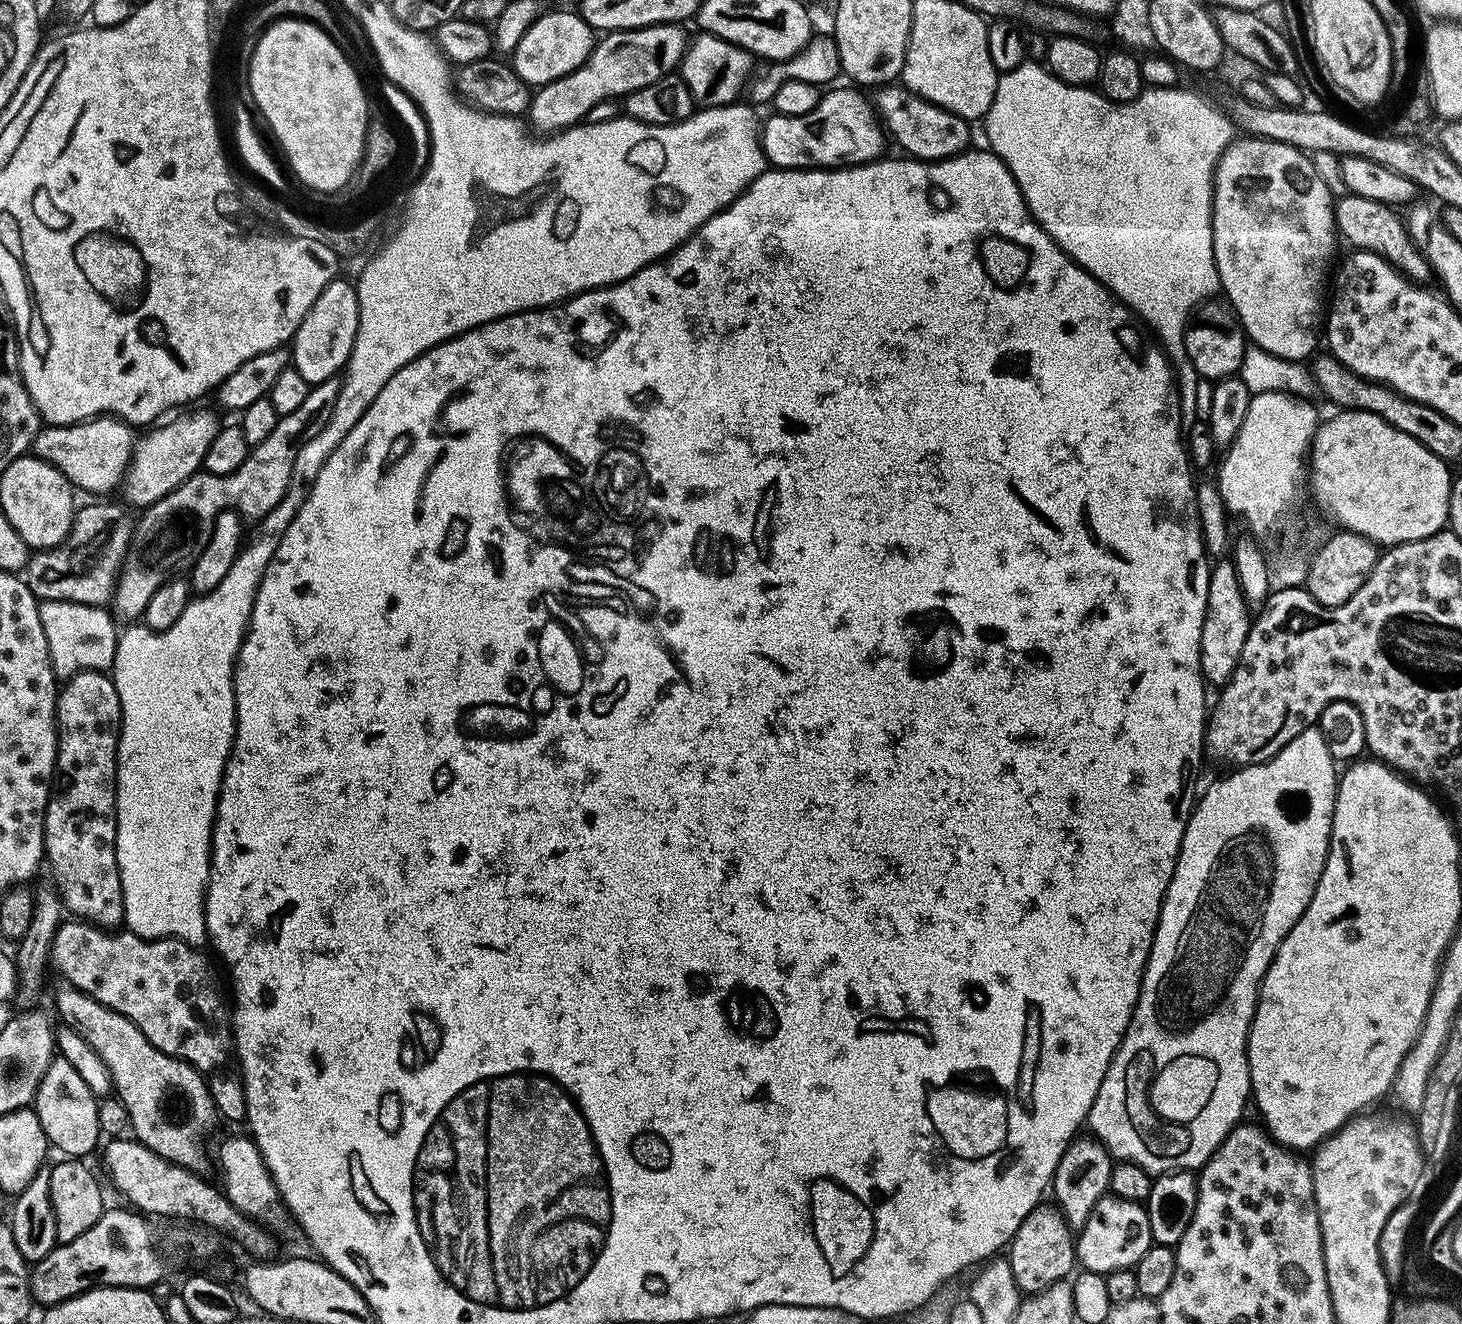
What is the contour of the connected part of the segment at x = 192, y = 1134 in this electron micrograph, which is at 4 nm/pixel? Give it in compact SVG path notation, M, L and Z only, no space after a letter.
M61 979L53 990L56 999L55 1015L72 1028L106 1062L112 1075L115 1095L120 1095L128 1120L132 1123L135 1139L146 1145L154 1154L172 1164L188 1168L194 1173L207 1173L208 1148L204 1139L218 1121L216 1104L208 1089L208 1080L185 1060L166 1054L142 1034L140 1027L130 1018L110 1010L102 1002L90 998L75 988L69 980Z

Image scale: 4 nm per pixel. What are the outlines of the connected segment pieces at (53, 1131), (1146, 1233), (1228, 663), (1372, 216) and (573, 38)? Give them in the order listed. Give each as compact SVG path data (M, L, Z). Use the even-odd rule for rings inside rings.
M53 1058L36 1091L34 1110L49 1145L68 1158L88 1158L100 1140L100 1108L98 1097L85 1080L62 1058Z
M1111 1194L1098 1198L1090 1218L1078 1229L1075 1237L1076 1262L1085 1272L1107 1276L1109 1272L1126 1272L1135 1269L1136 1263L1152 1248L1148 1209L1139 1200L1127 1200Z
M1224 558L1211 565L1208 574L1208 593L1206 594L1206 614L1202 622L1202 642L1200 643L1200 672L1205 681L1214 686L1213 689L1219 690L1228 683L1234 670L1238 666L1238 658L1242 658L1242 646L1246 646L1246 634L1250 630L1253 617L1250 615L1250 609L1246 598L1242 594L1242 586L1238 584L1238 574L1231 559Z
M1348 192L1335 201L1333 212L1337 233L1343 239L1345 237L1352 244L1351 247L1361 251L1376 252L1386 257L1405 276L1417 282L1427 281L1426 278L1431 277L1431 266L1413 242L1405 221L1401 215L1399 218L1391 205Z
M548 10L534 21L530 30L526 30L526 34L522 34L522 42L518 42L516 51L511 53L510 63L515 68L518 78L522 78L530 86L539 86L569 76L574 70L578 70L578 66L586 62L593 47L594 31L583 20L579 11Z

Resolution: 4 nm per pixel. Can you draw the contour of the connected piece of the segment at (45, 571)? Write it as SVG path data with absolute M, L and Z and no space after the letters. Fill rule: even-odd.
M119 502L120 504L88 504L79 509L76 513L76 519L72 522L72 528L68 531L67 538L62 541L58 546L53 548L42 548L36 551L33 551L28 557L28 565L24 567L22 573L22 579L32 593L36 595L37 601L43 600L54 600L60 599L65 600L66 602L74 603L84 603L104 606L111 601L112 593L116 591L116 582L120 578L121 571L124 567L124 557L128 554L128 549L132 547L134 543L134 535L132 536L132 531L136 528L136 520L132 517L133 509L129 507L127 503Z

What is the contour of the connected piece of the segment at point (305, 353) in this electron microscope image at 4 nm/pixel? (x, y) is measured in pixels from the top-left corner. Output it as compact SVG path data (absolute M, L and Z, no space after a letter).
M332 279L322 294L318 294L290 341L291 367L296 368L302 378L306 378L309 386L333 379L347 365L348 357L352 355L360 321L360 307L355 287L340 279Z

